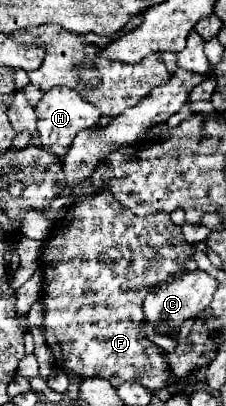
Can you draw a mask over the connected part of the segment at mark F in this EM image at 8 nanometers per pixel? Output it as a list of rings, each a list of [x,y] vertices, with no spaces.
[[[99,164],[94,171],[91,182],[96,193],[69,208],[65,218],[59,220],[55,234],[41,250],[43,334],[55,356],[55,364],[67,374],[75,372],[81,378],[105,378],[113,386],[131,380],[143,384],[147,390],[157,390],[169,382],[169,366],[163,350],[149,342],[137,326],[143,322],[141,302],[147,290],[173,274],[183,274],[179,262],[191,258],[193,248],[183,238],[181,226],[173,224],[169,218],[139,218],[127,210],[104,186],[105,180],[112,177],[107,164]]]

